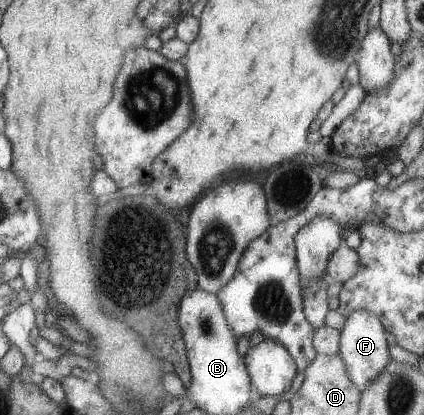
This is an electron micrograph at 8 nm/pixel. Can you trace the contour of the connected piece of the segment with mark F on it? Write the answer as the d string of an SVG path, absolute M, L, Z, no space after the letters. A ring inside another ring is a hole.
M356 309L345 316L345 324L338 335L338 356L345 366L345 373L352 384L364 389L388 362L387 345L391 339L381 322L368 311Z

